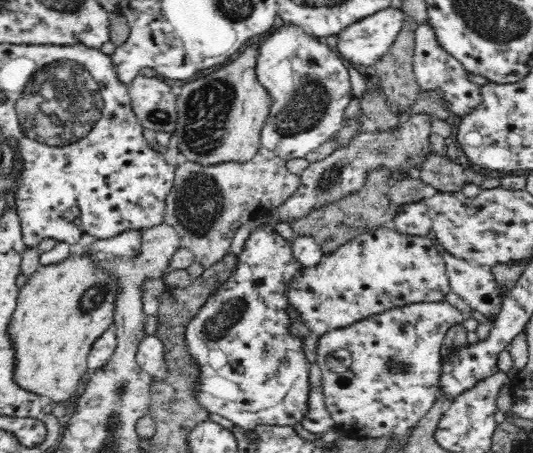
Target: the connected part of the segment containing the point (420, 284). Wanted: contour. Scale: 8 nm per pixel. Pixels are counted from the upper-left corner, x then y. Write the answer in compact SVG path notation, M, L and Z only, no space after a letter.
M391 225L378 227L369 233L361 234L338 250L324 255L320 262L313 267L302 267L287 290L289 306L298 311L299 320L308 327L308 334L303 337L303 349L309 364L308 410L301 424L312 434L324 434L335 428L336 424L326 408L326 401L321 385L322 375L317 364L317 340L331 330L346 328L355 322L381 312L418 302L442 302L450 292L450 283L446 276L446 267L438 246L432 239L424 236L400 234Z

